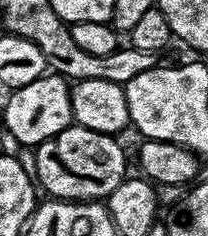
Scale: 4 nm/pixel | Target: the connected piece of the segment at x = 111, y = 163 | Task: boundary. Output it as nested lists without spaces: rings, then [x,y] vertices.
[[[76,123],[71,124],[69,128],[60,130],[60,134],[48,138],[33,149],[34,168],[32,164],[32,172],[41,191],[43,188],[46,191],[45,195],[55,200],[69,200],[71,202],[105,201],[106,197],[112,194],[112,190],[116,190],[116,186],[120,186],[120,182],[127,179],[128,176],[126,152],[117,144],[118,142],[115,137],[100,134],[96,130],[88,130]]]

